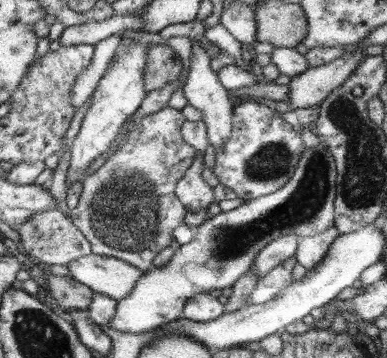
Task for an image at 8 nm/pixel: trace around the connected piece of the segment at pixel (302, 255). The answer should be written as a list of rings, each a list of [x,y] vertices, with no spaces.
[[[335,224],[319,236],[301,237],[294,257],[307,270],[313,270],[323,260],[331,243],[339,237]]]

